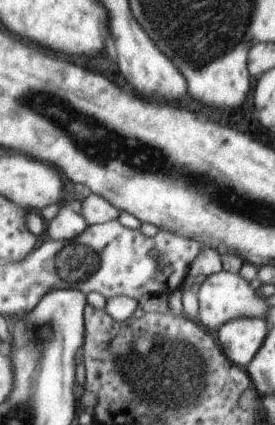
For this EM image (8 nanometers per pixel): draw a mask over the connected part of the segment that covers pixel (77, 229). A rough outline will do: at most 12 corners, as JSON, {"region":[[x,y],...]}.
{"region":[[68,204],[49,224],[54,240],[72,243],[89,227],[87,218]]}

